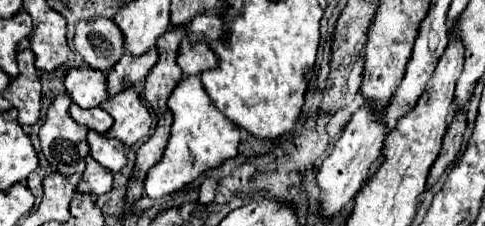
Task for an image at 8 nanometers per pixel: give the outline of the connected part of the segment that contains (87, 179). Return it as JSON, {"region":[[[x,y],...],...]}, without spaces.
{"region":[[[86,156],[86,170],[82,174],[82,180],[78,184],[78,192],[90,194],[90,196],[100,196],[112,190],[112,172],[102,168],[92,160],[92,156]]]}

